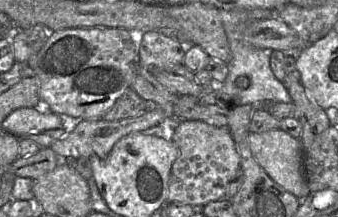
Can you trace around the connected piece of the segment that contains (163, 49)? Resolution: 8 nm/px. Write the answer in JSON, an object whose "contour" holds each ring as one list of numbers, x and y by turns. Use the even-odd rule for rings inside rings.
{"contour":[[157,30,141,33,138,65,152,73,153,68,174,68,183,65,188,45]]}

